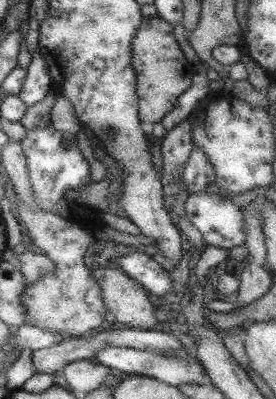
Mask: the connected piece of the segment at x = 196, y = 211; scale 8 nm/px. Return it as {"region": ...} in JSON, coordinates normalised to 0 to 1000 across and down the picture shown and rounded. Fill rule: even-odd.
{"region":[[[721,481],[688,486],[670,506],[674,544],[736,586],[750,614],[833,627],[859,614],[880,614],[895,594],[891,559],[877,524],[822,494],[822,489]]]}

